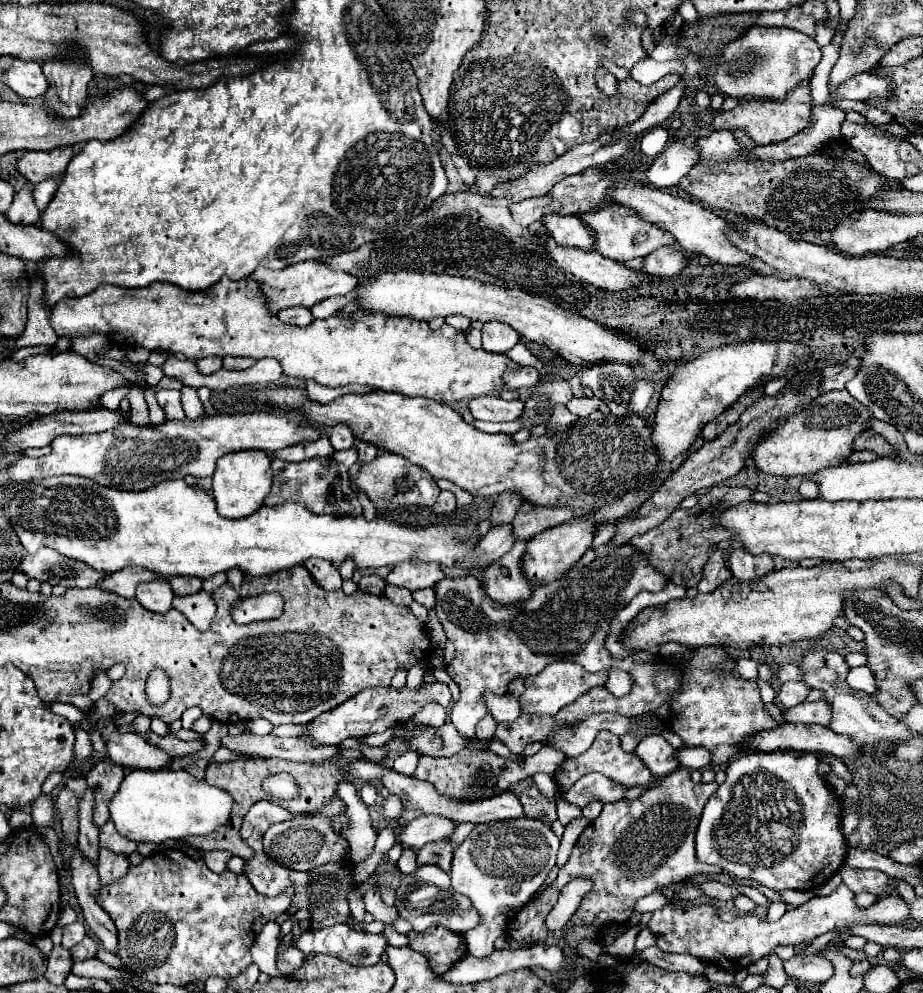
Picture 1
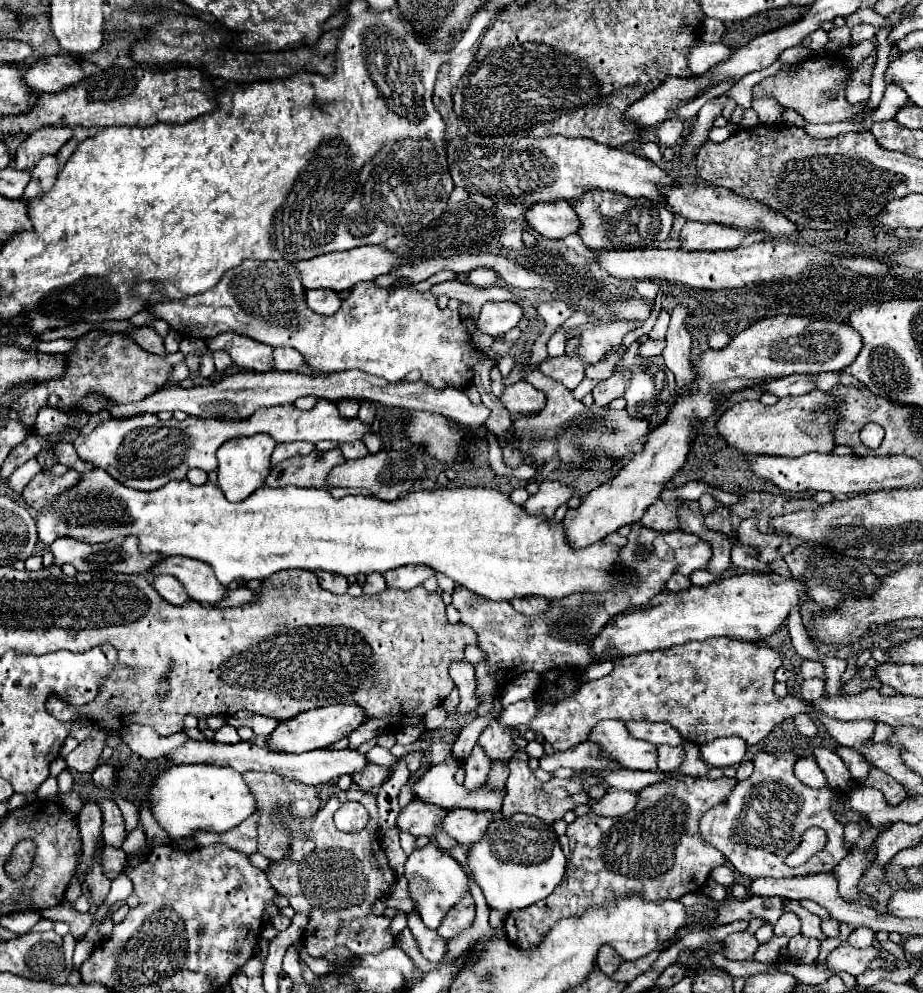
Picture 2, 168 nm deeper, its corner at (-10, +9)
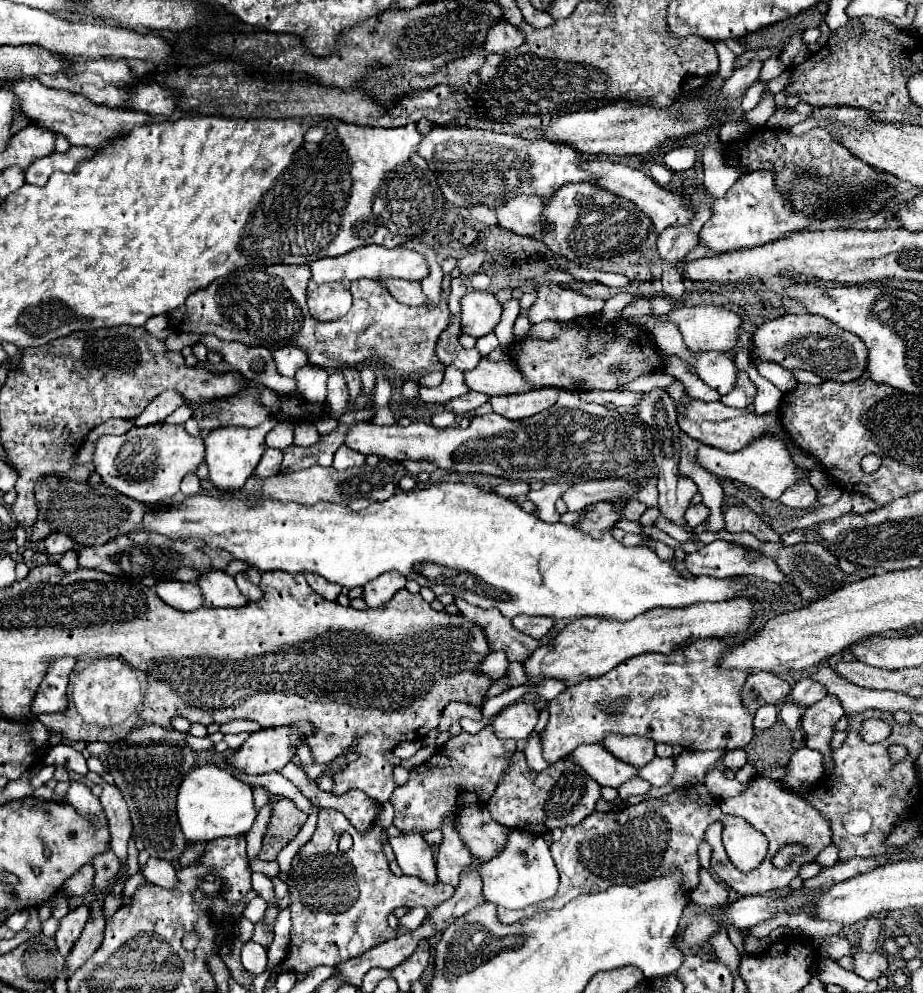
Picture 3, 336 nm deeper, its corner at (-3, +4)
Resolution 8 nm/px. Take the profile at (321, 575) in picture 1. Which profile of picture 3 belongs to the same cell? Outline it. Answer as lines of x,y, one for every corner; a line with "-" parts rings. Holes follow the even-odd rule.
308,574
306,580
308,580
310,588
312,588
316,594
320,594
322,598
326,598
326,600
330,600
330,602
336,602
336,598
338,598
338,594
340,594
340,590
342,590
340,584
328,582
328,580
324,580
324,578
316,576
316,574

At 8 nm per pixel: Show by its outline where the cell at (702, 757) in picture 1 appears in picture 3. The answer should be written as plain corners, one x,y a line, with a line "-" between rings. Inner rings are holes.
734,748
734,750
726,750
722,756
722,766
730,768
730,770
738,770
746,764
746,750
742,748

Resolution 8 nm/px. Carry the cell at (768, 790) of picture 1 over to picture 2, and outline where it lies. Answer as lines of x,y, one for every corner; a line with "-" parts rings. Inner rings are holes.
757,753
753,763
755,771
747,781
739,781
737,787
733,789
733,795
721,807
715,807
713,811
707,811
701,819
701,837
709,841
709,845
717,847
723,857
733,865
735,871
749,879
759,879
759,877
797,877
797,875
813,875
813,873
829,873
833,867
847,855
845,841
843,841
843,825
833,819
833,811
829,811
829,803
833,801
835,791
829,787
823,789
811,789
805,783
801,783
793,775
793,765
799,757
793,753
783,753
783,755
771,755
771,753
-
809,827
821,827
827,833
827,845
823,851
815,853
807,863
801,867
787,867
783,859
799,845
801,835

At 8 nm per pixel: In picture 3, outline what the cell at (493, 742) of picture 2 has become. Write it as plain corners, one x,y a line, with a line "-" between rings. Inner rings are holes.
486,726
478,734
460,732
452,736
422,766
410,772
410,780
392,792
396,810
394,826
402,832
426,832
440,828
448,812
456,814
466,804
486,804
496,790
500,774
508,768
508,758
516,750
516,740
502,740

